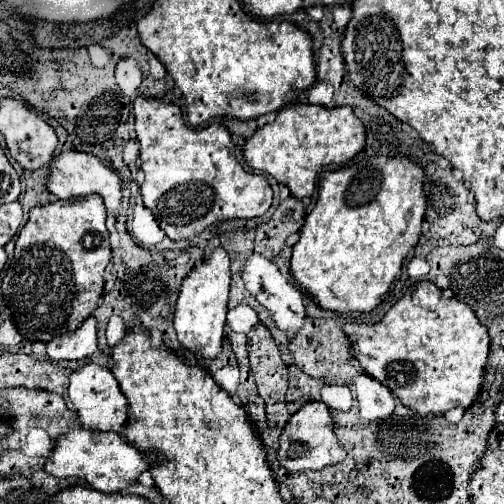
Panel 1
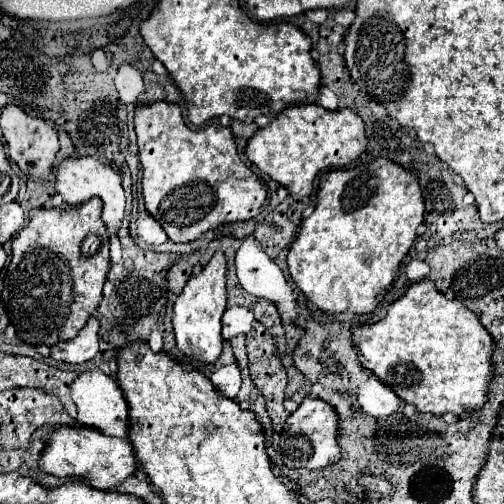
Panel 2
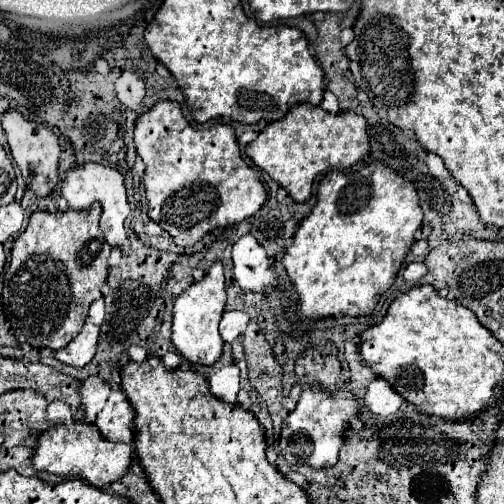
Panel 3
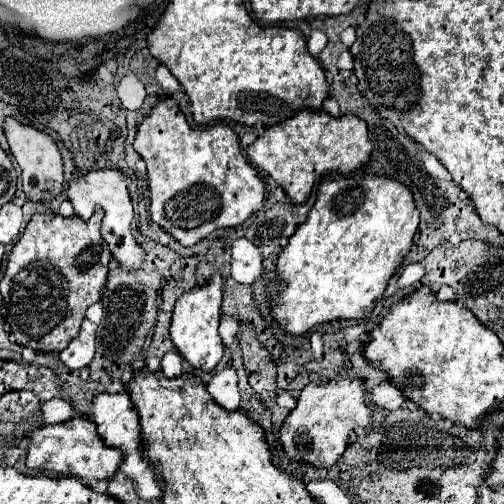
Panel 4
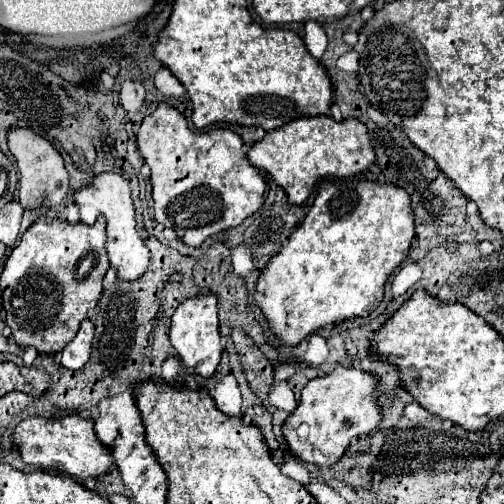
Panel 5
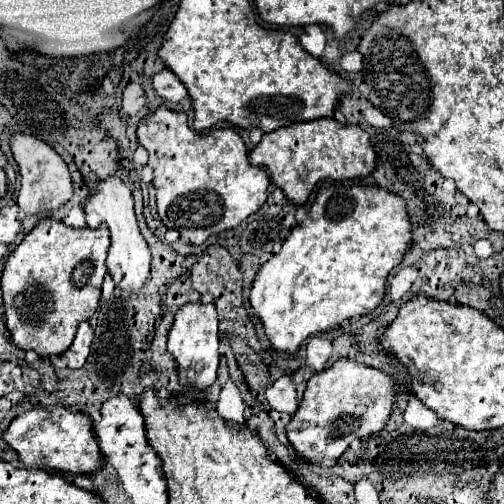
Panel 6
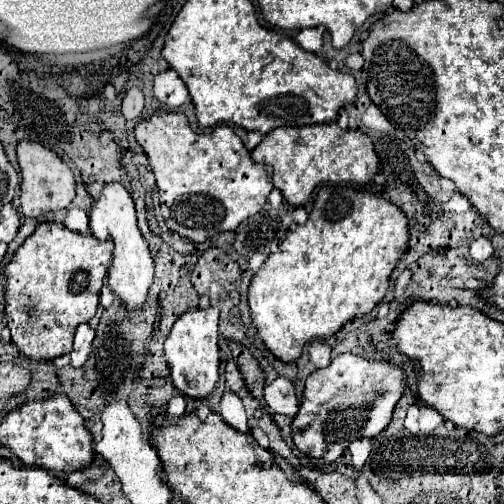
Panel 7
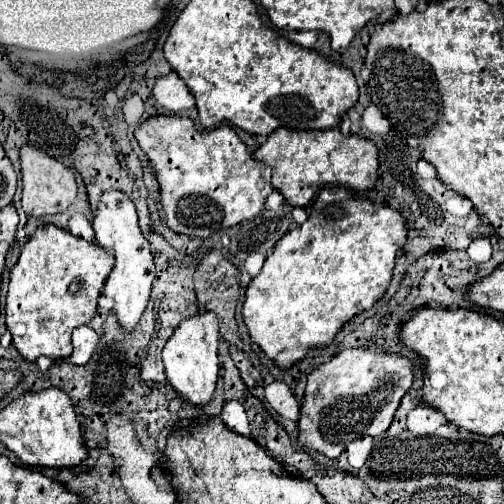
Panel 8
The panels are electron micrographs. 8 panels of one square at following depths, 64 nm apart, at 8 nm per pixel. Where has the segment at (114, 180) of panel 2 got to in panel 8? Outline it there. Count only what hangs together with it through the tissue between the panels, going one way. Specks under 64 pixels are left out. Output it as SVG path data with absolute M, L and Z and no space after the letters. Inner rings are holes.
M108 190L102 194L98 210L92 220L92 228L94 228L98 244L114 252L116 264L106 280L104 294L114 298L116 302L114 310L116 310L118 322L126 332L130 332L136 328L150 298L150 286L154 280L154 260L150 254L150 244L138 228L138 216L136 216L136 208L132 200L120 190Z

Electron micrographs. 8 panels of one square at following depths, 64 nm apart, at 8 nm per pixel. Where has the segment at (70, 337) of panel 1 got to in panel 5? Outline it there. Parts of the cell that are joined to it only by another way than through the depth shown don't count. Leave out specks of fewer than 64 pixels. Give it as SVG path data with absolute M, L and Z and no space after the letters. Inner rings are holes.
M84 320L76 338L62 350L62 366L66 366L68 370L80 370L90 360L92 338L94 324L90 320Z

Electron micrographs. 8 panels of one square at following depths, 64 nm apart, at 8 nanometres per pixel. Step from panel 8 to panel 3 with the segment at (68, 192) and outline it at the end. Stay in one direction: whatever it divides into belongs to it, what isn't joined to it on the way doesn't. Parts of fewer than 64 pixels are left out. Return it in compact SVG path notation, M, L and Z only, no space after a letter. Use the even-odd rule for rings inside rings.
M8 110L2 118L2 128L6 132L8 138L8 146L10 146L10 154L14 158L14 162L18 164L22 178L26 180L26 184L38 194L38 196L48 196L52 194L58 184L58 156L60 156L60 144L58 144L58 136L44 124L36 124L32 120L26 120L20 112L16 110Z

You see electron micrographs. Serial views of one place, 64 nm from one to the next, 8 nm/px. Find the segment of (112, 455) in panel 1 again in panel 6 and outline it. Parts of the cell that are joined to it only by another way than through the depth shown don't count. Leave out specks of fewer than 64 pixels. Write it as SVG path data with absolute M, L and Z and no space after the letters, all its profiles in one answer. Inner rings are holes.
M54 406L52 412L42 408L24 412L8 426L4 440L18 452L28 468L62 470L64 474L92 474L104 464L92 420L80 412L70 412L64 406Z

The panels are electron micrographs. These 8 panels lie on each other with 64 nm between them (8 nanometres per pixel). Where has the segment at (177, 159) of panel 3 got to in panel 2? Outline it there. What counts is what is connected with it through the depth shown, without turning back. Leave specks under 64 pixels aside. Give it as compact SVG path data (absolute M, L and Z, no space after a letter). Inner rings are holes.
M154 102L154 104L136 104L134 116L140 164L142 164L142 196L144 206L152 214L154 220L166 230L172 242L192 242L200 238L210 228L220 224L250 220L256 218L264 210L264 202L268 198L264 182L240 160L236 152L236 142L232 130L228 126L210 124L208 128L192 130L184 124L182 112L178 104Z

